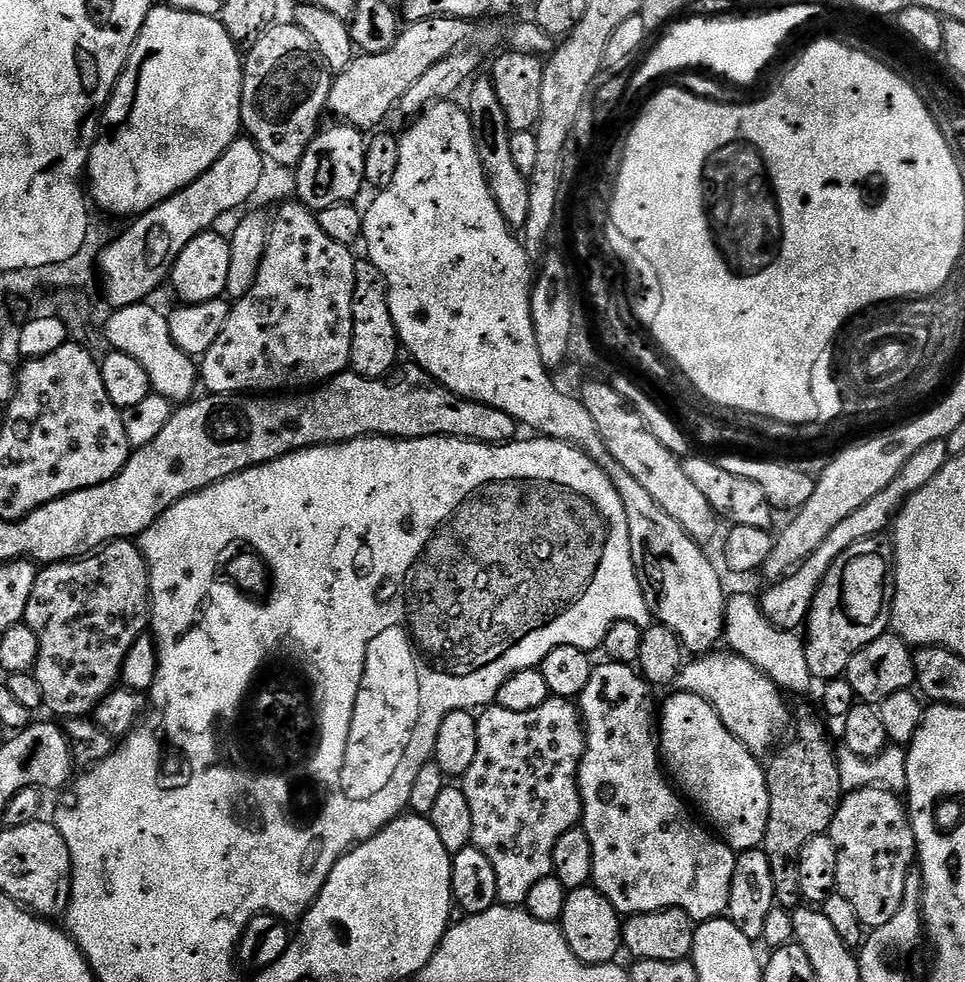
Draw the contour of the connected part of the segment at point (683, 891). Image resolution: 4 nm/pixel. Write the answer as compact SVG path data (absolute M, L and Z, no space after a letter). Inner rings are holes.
M597 663L593 667L590 682L586 682L586 690L582 690L578 697L580 718L584 721L584 733L586 734L586 750L580 763L580 797L584 803L582 827L585 834L590 838L590 850L594 850L591 883L616 907L616 911L624 918L637 916L643 912L660 912L663 908L680 908L694 922L723 917L727 913L728 903L730 902L731 883L734 880L737 853L733 852L720 839L719 835L709 831L695 815L692 817L688 813L689 805L681 799L677 789L670 783L669 777L662 767L662 757L658 743L658 700L656 704L655 698L652 697L652 692L654 693L653 685L649 684L631 664L603 663Z

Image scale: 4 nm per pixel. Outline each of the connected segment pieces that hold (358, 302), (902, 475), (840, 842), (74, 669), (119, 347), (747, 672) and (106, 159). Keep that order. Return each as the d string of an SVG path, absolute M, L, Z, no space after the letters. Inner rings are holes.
M367 258L357 259L354 270L354 302L352 303L352 358L351 371L368 380L383 380L397 367L398 350L402 347L390 314L388 283Z
M945 440L932 442L929 446L918 450L914 457L906 462L906 466L899 471L898 477L894 478L894 481L890 482L885 490L882 490L882 493L876 494L874 498L870 498L870 501L866 502L866 505L860 506L858 510L854 510L853 514L847 515L845 521L838 522L838 525L834 526L830 534L826 536L825 542L818 546L810 558L804 560L787 576L781 577L779 581L768 586L770 588L758 600L763 612L780 629L786 629L787 632L797 631L798 626L801 627L807 621L814 594L817 593L818 586L824 580L833 562L854 542L877 537L884 533L882 531L887 527L889 529L905 501L922 487L928 485L941 472L942 466L947 464L949 459L948 443Z
M863 788L843 797L826 833L838 850L836 891L850 901L865 929L886 926L906 890L906 878L917 863L916 835L905 801L887 788Z
M131 539L114 540L79 560L63 560L61 564L41 567L36 574L34 590L30 590L30 602L26 602L23 623L28 624L38 637L40 653L34 675L38 686L42 686L44 708L60 716L56 718L87 717L95 713L102 698L121 683L126 654L130 654L130 646L149 631L151 611L148 563L140 553L139 543Z
M148 302L131 304L111 313L113 316L109 318L108 324L103 325L109 349L125 352L130 354L130 358L136 359L142 365L142 370L146 370L155 395L173 402L191 401L198 389L197 361L180 350L174 338L170 338L167 315L150 305Z
M720 651L699 655L685 663L676 679L675 689L708 700L722 718L723 725L754 756L765 757L764 754L769 755L775 749L774 744L788 726L788 708L783 700L785 697L781 689L752 663L731 651Z
M167 6L152 8L142 26L136 45L132 47L128 64L124 68L123 74L120 75L120 81L112 91L112 97L104 105L102 131L97 135L96 144L92 147L92 153L88 159L86 180L90 185L90 196L94 204L94 199L96 199L97 206L112 216L135 218L141 216L143 212L149 212L154 206L166 202L174 194L178 194L183 188L190 186L190 182L194 182L199 176L206 174L206 170L210 170L210 166L214 166L214 162L218 162L218 158L222 158L222 154L241 135L240 111L242 110L243 85L244 65L241 49L230 38L230 34L226 34L224 25L217 17L203 16L197 12L183 12L181 8Z

